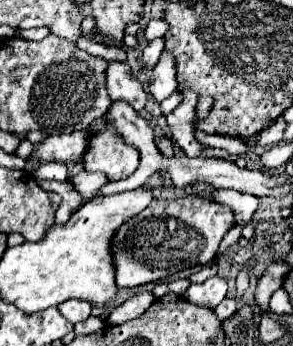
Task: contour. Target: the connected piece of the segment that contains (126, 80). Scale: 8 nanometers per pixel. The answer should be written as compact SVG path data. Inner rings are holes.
M109 63L107 91L113 101L125 101L137 113L145 109L147 93L127 63Z

